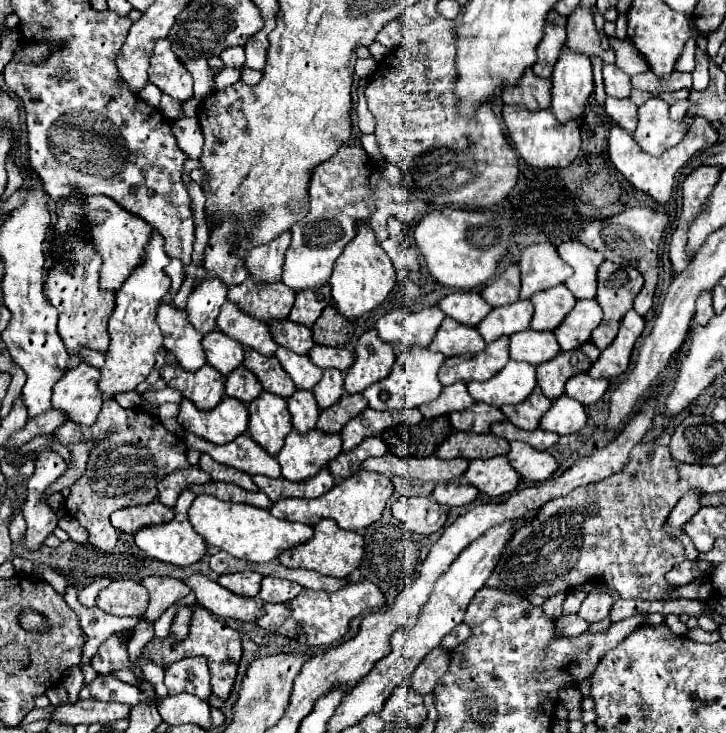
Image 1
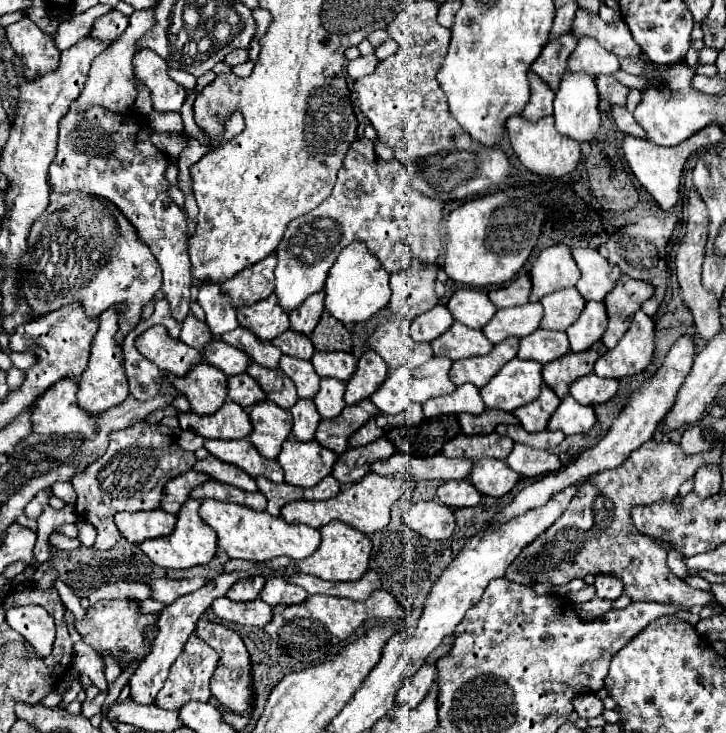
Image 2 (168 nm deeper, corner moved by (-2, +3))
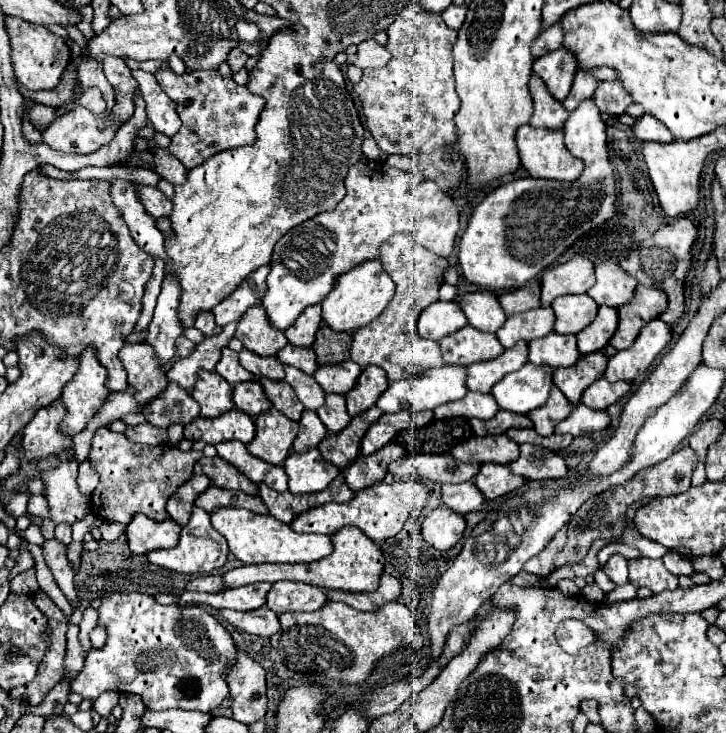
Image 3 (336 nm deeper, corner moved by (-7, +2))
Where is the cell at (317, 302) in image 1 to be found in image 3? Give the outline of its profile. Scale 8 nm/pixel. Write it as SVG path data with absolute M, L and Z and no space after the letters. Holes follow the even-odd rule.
M309 306L297 318L295 326L289 326L285 330L285 336L291 346L309 348L315 340L315 332L319 330L319 326L321 326L321 306Z

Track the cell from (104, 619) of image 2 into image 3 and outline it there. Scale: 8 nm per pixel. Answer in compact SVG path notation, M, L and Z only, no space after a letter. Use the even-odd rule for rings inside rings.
M113 592L103 598L99 608L99 622L107 626L107 644L103 648L93 648L87 658L85 666L71 684L71 690L81 694L83 698L97 700L103 692L129 692L141 696L145 708L149 710L199 710L211 712L229 696L227 674L235 664L237 652L231 634L201 606L161 606L153 596L139 594L139 592Z

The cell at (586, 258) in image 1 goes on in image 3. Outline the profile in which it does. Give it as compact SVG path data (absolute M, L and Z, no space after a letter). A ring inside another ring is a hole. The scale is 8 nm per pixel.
M617 262L595 264L595 276L597 276L597 282L587 294L599 306L619 308L633 298L637 280L631 278Z

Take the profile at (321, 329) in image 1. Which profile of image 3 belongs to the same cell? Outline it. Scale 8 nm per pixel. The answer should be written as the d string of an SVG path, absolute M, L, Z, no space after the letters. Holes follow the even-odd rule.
M321 326L317 330L317 338L313 342L313 350L317 354L317 364L339 364L349 358L351 350L351 334L335 332L329 326Z

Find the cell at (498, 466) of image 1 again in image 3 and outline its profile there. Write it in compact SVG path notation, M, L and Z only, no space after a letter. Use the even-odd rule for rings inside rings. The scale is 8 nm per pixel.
M483 464L479 474L475 476L475 486L481 490L481 494L487 500L509 494L521 488L523 482L525 478L511 474L509 466L503 466L503 464Z

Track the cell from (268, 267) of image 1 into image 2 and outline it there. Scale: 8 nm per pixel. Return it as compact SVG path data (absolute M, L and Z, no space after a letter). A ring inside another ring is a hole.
M270 253L256 265L242 269L242 273L236 273L222 283L222 291L230 293L234 307L242 303L256 303L274 291L276 261L276 253Z

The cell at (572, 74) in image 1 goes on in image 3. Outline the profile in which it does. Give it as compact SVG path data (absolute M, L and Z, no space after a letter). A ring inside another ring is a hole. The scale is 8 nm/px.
M593 100L581 102L575 112L569 114L565 126L565 146L570 153L583 162L585 170L573 182L557 182L557 180L533 180L533 178L515 178L509 184L495 188L491 194L483 198L479 206L473 208L469 226L459 242L459 264L463 268L463 276L481 288L501 290L501 288L519 288L533 280L539 272L549 268L569 246L573 246L587 232L603 226L607 220L615 216L615 198L617 198L617 174L613 164L609 162L605 122L599 116L599 108Z

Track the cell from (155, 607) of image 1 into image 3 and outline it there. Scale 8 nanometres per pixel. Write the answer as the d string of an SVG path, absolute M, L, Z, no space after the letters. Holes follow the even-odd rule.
M201 576L195 578L187 584L187 590L197 590L197 592L219 592L225 590L225 582L221 576Z

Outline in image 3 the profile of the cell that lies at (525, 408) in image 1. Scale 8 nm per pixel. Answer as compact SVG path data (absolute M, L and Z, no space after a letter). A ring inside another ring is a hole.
M553 386L551 394L549 394L549 400L543 406L531 410L527 416L533 420L535 430L541 436L551 436L553 430L555 430L555 426L561 420L565 420L573 410L575 410L575 404L571 404L565 398L565 394L557 386Z

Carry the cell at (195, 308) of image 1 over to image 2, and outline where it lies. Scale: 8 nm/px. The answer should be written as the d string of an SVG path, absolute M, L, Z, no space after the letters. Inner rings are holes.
M190 311L190 313L186 315L186 319L184 319L184 323L182 323L180 339L182 339L186 345L190 345L190 347L194 347L194 349L202 351L202 349L204 349L204 345L206 345L206 343L210 343L210 341L214 339L214 335L212 335L210 327L206 325L206 321L196 319L196 317L194 317L194 313Z

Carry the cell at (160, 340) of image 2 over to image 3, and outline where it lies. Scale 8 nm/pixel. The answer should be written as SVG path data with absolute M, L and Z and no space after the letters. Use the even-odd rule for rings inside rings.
M147 342L123 346L119 350L119 360L127 372L127 384L135 390L133 396L137 402L149 404L165 390L167 378L163 366L155 362L155 354Z

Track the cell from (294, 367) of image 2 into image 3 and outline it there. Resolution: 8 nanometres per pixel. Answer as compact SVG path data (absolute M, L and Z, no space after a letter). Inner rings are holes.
M285 366L285 374L287 374L285 382L291 384L305 410L317 410L323 406L325 394L323 390L319 390L319 384L315 382L313 376L307 376L301 370L295 370L293 366Z

